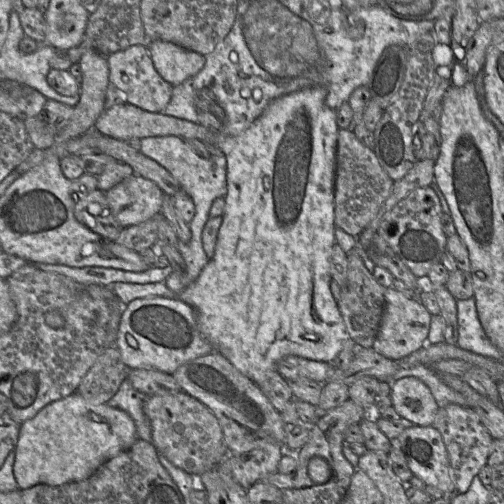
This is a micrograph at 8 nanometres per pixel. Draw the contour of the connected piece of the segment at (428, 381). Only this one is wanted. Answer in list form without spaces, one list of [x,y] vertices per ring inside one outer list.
[[[416,365],[413,367],[401,368],[395,374],[394,380],[406,377],[414,377],[422,381],[430,389],[439,408],[449,404],[468,407],[468,400],[466,397],[449,387],[428,365]]]

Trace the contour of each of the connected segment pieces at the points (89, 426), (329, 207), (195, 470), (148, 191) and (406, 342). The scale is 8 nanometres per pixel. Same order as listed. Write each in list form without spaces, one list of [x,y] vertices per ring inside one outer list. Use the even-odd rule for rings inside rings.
[[[77,392],[43,407],[33,418],[20,425],[15,446],[13,474],[18,489],[37,484],[60,486],[89,478],[105,461],[128,450],[138,439],[135,423],[129,414],[107,404],[92,404]]]
[[[322,86],[304,88],[302,90],[280,96],[278,98],[273,99],[264,109],[262,114],[251,124],[251,126],[240,135],[232,137],[232,136],[225,136],[220,132],[217,133],[216,146],[223,152],[227,164],[227,169],[226,169],[227,193],[224,197],[225,207],[222,214],[222,223],[218,231],[215,252],[213,257],[209,259],[208,263],[201,271],[198,278],[192,284],[186,287],[180,294],[177,294],[177,298],[180,301],[184,302],[193,309],[198,329],[200,333],[203,335],[203,337],[211,344],[213,350],[221,354],[224,358],[226,358],[242,375],[249,378],[257,386],[259,386],[259,384],[263,384],[263,382],[267,380],[270,376],[273,376],[273,373],[277,372],[278,362],[287,356],[298,356],[305,359],[330,364],[335,359],[335,357],[342,351],[344,343],[350,338],[349,334],[347,333],[345,324],[343,322],[341,313],[338,309],[336,300],[334,299],[330,289],[332,281],[330,273],[330,259],[331,259],[333,245],[336,243],[335,223],[334,223],[334,207],[335,207],[334,183],[335,183],[335,173],[336,173],[336,152],[337,152],[337,139],[338,139],[339,128],[337,126],[337,112],[336,110],[331,109],[326,105],[325,103],[326,96],[327,96],[327,90]],[[306,334],[316,334],[317,340],[311,341],[307,339],[305,337]]]
[[[185,392],[147,396],[144,414],[150,421],[152,445],[174,466],[191,476],[199,476],[222,462],[229,451],[216,417]]]
[[[136,174],[105,192],[110,211],[123,229],[158,216],[163,195],[155,183]]]
[[[390,287],[385,292],[385,308],[373,349],[392,360],[400,361],[426,345],[432,315],[419,298],[409,299]]]

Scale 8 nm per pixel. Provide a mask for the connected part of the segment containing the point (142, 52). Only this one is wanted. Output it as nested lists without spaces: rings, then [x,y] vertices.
[[[133,45],[107,57],[109,82],[123,95],[125,102],[152,113],[162,113],[168,105],[173,87],[154,68],[146,45]]]

